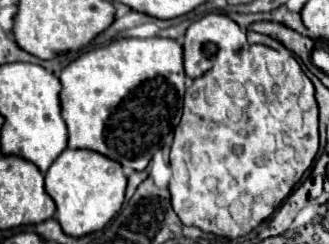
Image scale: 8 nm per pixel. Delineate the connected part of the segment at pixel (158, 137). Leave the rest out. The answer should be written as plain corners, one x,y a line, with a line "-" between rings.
118,39
110,45
96,47
82,53
60,73
62,117
68,125
68,147
92,149
114,161
124,169
142,171
150,163
156,149
174,139
174,129
182,117
182,101
186,91
184,47
176,39

